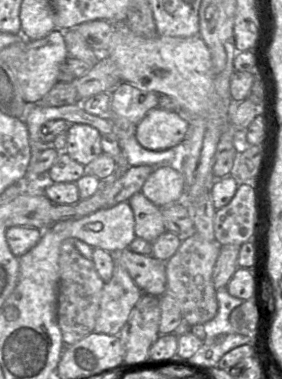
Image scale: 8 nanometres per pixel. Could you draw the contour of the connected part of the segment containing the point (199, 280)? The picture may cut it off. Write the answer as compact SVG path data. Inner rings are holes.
M198 234L181 241L176 253L166 261L167 293L177 301L183 319L190 325L204 324L215 317L218 310L212 274L220 253L220 245Z

